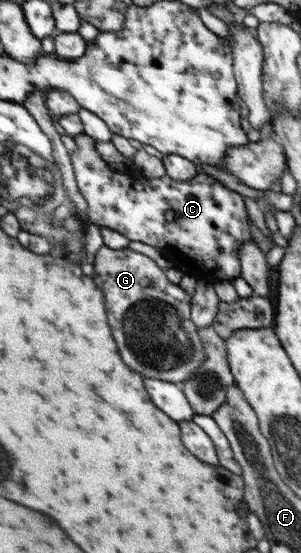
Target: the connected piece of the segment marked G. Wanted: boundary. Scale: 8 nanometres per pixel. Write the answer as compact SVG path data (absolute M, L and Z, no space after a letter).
M107 246L96 251L94 281L104 293L112 336L122 360L128 360L136 372L146 378L186 383L206 360L196 325L190 320L190 294L168 282L152 257L130 247L112 250Z

